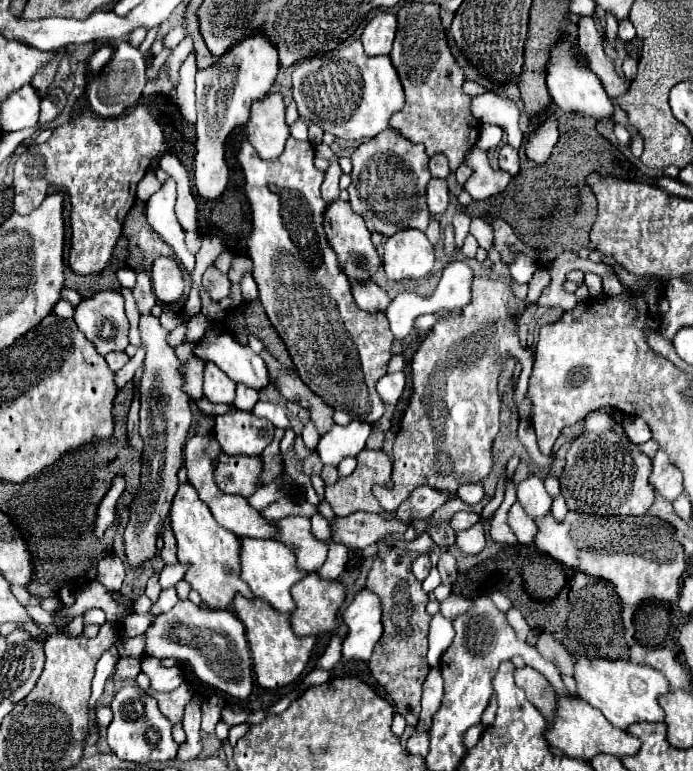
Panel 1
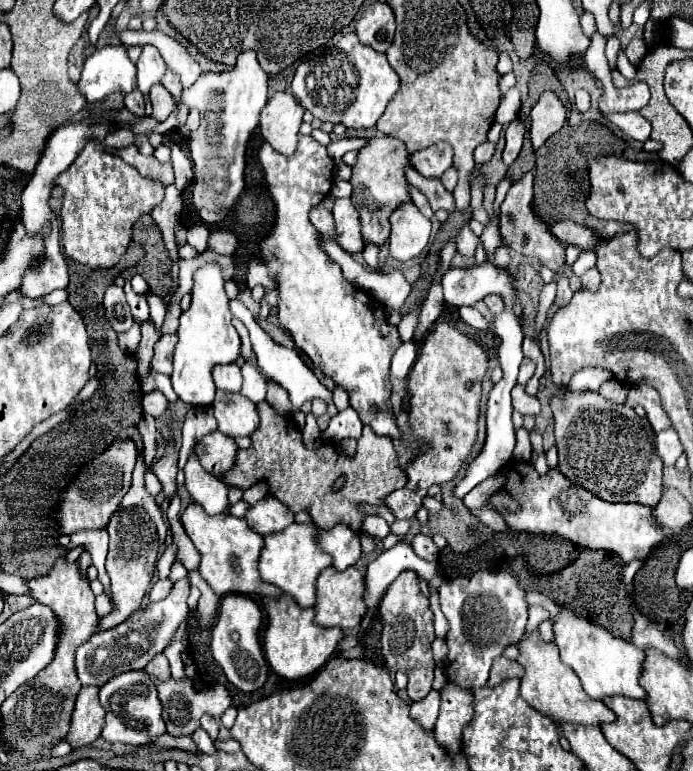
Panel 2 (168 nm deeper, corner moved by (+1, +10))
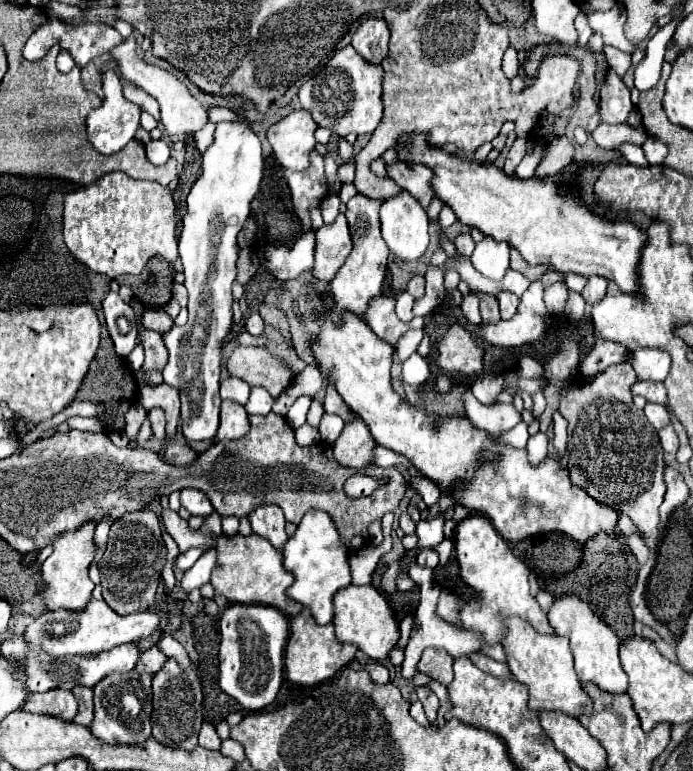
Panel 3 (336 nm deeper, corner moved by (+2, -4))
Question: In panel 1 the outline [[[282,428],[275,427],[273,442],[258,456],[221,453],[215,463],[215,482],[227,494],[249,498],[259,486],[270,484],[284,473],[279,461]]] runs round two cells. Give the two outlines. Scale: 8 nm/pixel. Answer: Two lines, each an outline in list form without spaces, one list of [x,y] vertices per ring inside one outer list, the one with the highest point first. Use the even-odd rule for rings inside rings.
[[[275,427],[273,442],[270,442],[269,447],[263,450],[263,454],[260,455],[262,459],[262,468],[261,472],[258,475],[258,485],[266,486],[270,484],[277,476],[280,476],[284,473],[283,464],[279,461],[280,455],[280,440],[284,436],[284,430],[282,428]]]
[[[221,453],[215,463],[215,482],[227,494],[249,498],[258,489],[262,459],[258,456]]]

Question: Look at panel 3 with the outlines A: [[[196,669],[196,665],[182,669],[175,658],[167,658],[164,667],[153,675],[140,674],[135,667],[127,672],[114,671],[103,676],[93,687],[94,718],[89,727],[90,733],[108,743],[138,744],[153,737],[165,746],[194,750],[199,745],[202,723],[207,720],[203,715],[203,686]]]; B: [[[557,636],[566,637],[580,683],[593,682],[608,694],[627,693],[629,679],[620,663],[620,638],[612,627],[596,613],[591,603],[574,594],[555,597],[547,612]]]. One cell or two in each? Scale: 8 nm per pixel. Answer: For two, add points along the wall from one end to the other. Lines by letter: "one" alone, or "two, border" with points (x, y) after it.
A: two, border (153, 675), (150, 685), (151, 705), (149, 714), (152, 736)
B: one

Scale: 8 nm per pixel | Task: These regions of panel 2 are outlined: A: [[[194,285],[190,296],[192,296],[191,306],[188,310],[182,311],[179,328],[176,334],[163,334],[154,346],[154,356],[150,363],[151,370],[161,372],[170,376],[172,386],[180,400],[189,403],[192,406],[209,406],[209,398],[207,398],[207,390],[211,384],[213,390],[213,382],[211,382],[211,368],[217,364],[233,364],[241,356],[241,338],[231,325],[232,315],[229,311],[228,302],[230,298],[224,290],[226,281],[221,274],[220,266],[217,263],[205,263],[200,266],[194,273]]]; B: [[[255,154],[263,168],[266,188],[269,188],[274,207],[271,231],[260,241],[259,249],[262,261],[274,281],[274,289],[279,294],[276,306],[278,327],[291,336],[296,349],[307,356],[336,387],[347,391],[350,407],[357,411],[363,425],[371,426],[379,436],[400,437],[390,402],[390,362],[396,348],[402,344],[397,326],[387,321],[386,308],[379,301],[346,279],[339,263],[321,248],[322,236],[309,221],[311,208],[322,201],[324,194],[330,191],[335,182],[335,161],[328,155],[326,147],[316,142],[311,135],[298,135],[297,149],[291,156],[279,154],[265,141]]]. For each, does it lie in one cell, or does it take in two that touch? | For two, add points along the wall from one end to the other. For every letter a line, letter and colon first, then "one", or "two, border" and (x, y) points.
A: two, border (176, 334), (177, 340), (172, 356), (170, 376)
B: one

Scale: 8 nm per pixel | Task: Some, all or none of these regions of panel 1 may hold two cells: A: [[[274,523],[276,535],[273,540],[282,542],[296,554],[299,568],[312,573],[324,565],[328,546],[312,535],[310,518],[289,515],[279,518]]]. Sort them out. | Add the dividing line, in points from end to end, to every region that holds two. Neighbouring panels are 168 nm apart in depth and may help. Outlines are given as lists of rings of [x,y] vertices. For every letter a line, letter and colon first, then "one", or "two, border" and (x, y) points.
A: one

